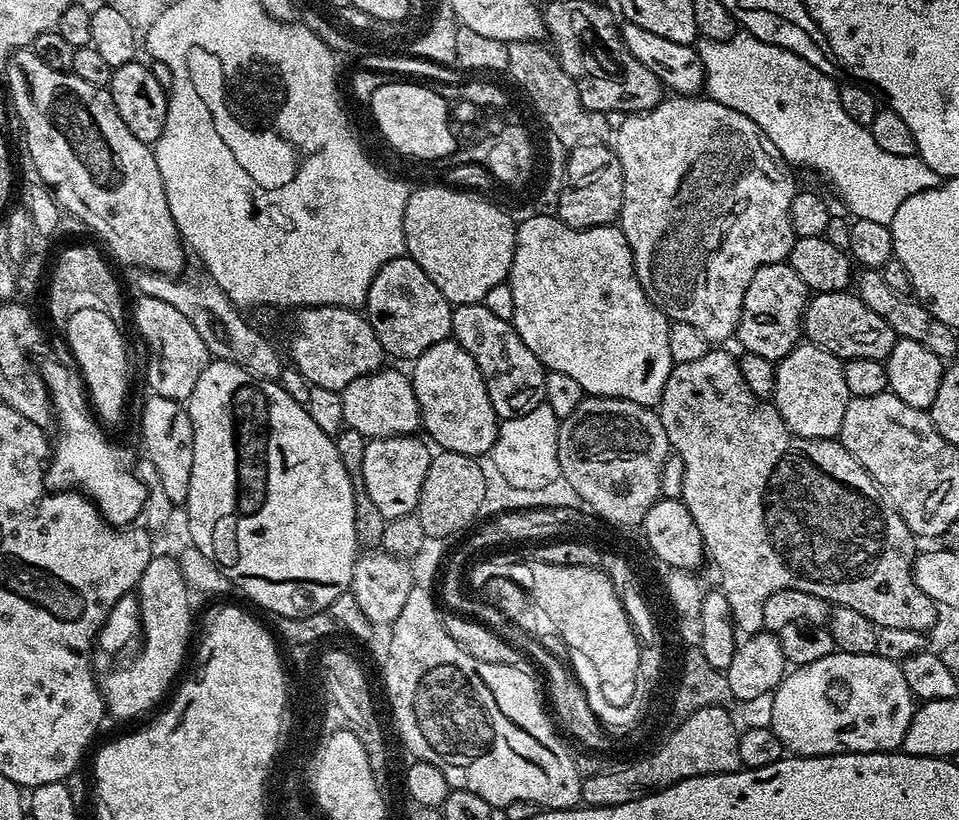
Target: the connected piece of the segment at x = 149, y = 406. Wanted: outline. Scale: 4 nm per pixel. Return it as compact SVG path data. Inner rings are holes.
M149 395L144 409L140 412L140 436L144 439L146 458L154 462L154 470L158 470L160 488L166 490L173 506L187 505L190 494L190 466L194 466L194 430L188 417L187 407L181 401Z

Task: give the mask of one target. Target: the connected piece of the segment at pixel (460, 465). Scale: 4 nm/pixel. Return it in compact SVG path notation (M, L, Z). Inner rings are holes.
M443 450L437 451L430 462L430 470L426 470L426 482L422 482L422 494L414 513L422 522L425 537L432 539L433 536L439 542L444 542L448 534L458 534L469 530L472 525L477 523L486 490L483 466L477 457Z

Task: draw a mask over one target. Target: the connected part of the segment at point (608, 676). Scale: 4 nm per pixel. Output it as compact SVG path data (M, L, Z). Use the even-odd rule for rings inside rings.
M538 561L529 563L527 568L528 580L532 583L531 601L544 613L545 621L556 627L569 649L585 653L594 662L601 671L603 693L609 702L628 702L635 694L641 643L610 578L597 568L586 566L550 565Z

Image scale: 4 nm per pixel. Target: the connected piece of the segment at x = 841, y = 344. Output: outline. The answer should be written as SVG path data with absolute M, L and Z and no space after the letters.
M851 291L843 292L818 292L809 299L808 305L804 307L803 335L807 343L817 344L822 350L834 354L840 360L853 360L854 358L874 358L875 360L887 361L890 350L896 345L898 339L896 332L886 326L883 318L878 318L866 302L862 302L859 296Z

